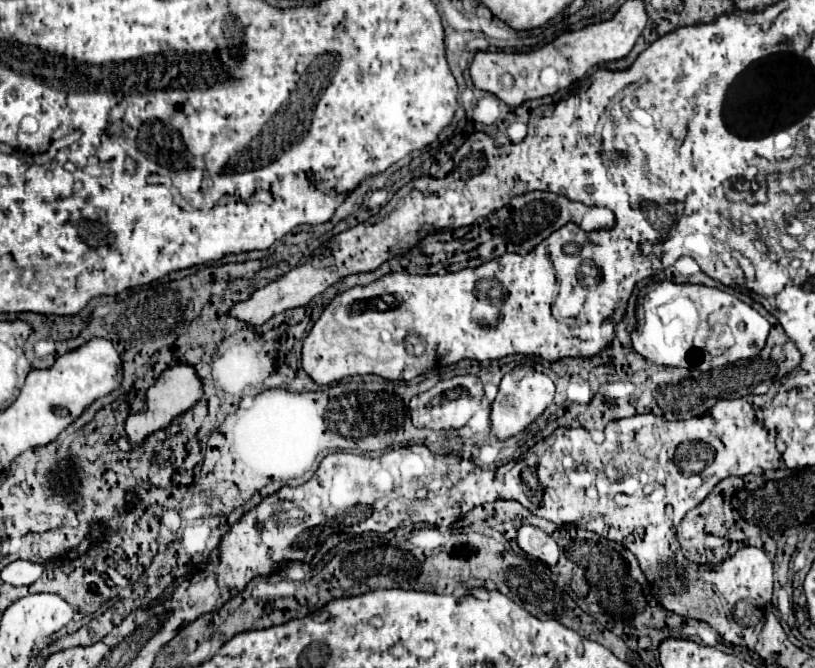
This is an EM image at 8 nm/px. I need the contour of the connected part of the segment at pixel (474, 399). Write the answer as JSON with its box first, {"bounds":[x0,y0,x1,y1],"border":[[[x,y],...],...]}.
{"bounds":[409,376,483,430],"border":[[[455,376],[451,380],[437,382],[431,390],[417,394],[409,408],[411,420],[417,428],[433,428],[433,430],[457,430],[467,424],[467,420],[483,408],[483,384],[477,376]]]}

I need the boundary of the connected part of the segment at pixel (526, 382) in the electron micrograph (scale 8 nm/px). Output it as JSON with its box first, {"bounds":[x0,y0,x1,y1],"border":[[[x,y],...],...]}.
{"bounds":[491,366,555,440],"border":[[[519,366],[513,372],[505,374],[499,384],[499,392],[491,404],[491,428],[497,440],[509,440],[523,432],[531,422],[535,422],[545,412],[545,408],[553,402],[553,396],[555,384],[551,382],[551,378],[543,372],[533,370],[531,366]]]}

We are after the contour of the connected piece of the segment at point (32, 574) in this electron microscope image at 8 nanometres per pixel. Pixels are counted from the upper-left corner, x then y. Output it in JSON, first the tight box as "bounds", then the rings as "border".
{"bounds":[1,560,45,586],"border":[[[17,560],[1,570],[1,578],[13,586],[29,586],[33,584],[41,572],[45,570],[45,564],[33,564],[25,560]]]}

